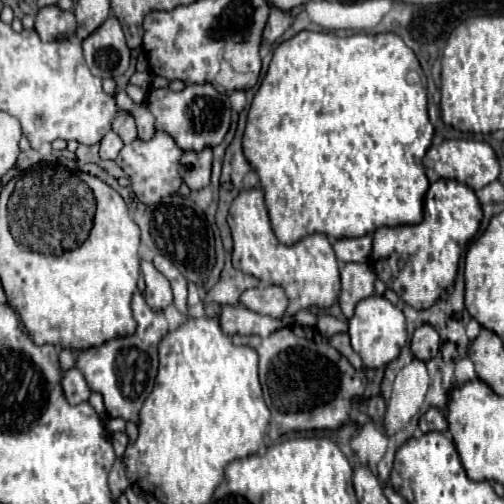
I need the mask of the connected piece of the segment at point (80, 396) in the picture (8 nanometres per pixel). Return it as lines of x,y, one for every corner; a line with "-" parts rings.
70,369
64,373
64,379
62,379
62,387
64,387
64,395
66,399
72,403
72,405
78,405
78,403
84,403
88,401
90,397
90,387
84,379
84,375
78,371
78,369

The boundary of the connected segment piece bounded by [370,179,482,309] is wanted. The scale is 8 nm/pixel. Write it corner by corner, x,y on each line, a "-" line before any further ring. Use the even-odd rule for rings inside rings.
440,179
430,185
424,197
424,219
418,225
380,227
374,231
374,247
370,263
376,275
392,287
392,291
408,301
414,309
426,309
434,305
442,291
454,283
458,273
460,255
476,235
482,221
482,207
474,191
454,179
-
398,259
404,259
404,267
398,267

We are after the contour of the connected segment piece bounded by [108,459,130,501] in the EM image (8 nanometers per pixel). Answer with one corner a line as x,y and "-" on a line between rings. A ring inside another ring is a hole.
118,459
110,471
110,477
108,477
108,485
110,485
110,491
112,491
112,497
114,501
130,487
130,481
126,477
126,471
124,471
124,465
122,465
122,459

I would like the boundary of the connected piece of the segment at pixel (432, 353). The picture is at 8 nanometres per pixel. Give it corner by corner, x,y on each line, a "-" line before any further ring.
422,325
414,331
412,335
412,341
410,341
410,349
414,353
416,359
422,359
422,361
428,361
432,357
436,357
438,349
440,349
440,337
438,337
438,331
430,325

